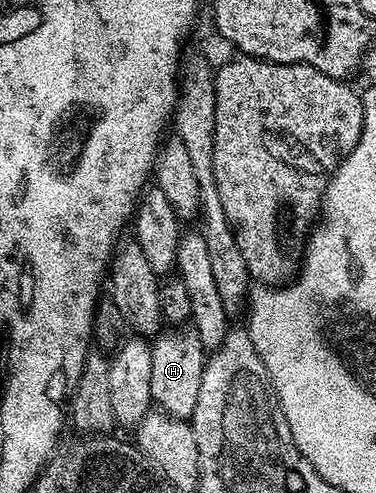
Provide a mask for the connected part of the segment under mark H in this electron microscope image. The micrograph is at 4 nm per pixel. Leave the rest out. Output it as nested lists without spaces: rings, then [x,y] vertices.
[[[168,329],[155,336],[151,345],[150,393],[153,404],[165,415],[185,421],[191,420],[194,405],[198,405],[198,388],[202,385],[206,362],[206,349],[198,333],[194,329]]]

